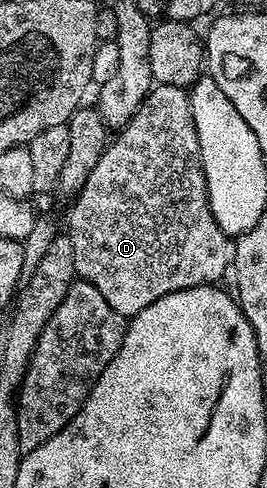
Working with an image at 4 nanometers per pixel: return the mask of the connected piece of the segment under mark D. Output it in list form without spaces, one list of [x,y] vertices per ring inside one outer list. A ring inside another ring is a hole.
[[[155,84],[148,96],[143,100],[143,104],[133,114],[133,118],[126,126],[118,129],[119,136],[108,143],[107,148],[101,154],[97,166],[93,166],[93,174],[85,182],[85,186],[80,190],[79,195],[74,197],[71,213],[65,220],[65,234],[71,239],[73,246],[73,262],[75,263],[75,274],[80,280],[87,280],[97,290],[101,290],[101,295],[117,314],[124,318],[135,316],[145,306],[153,306],[157,298],[165,298],[165,294],[173,294],[177,290],[186,288],[196,288],[202,284],[215,284],[223,275],[228,275],[233,264],[233,240],[225,235],[221,226],[213,218],[213,210],[209,206],[207,197],[207,187],[205,186],[205,174],[203,173],[203,163],[199,157],[199,143],[197,142],[197,130],[193,126],[193,114],[191,113],[191,97],[188,89],[169,86],[168,84]]]

